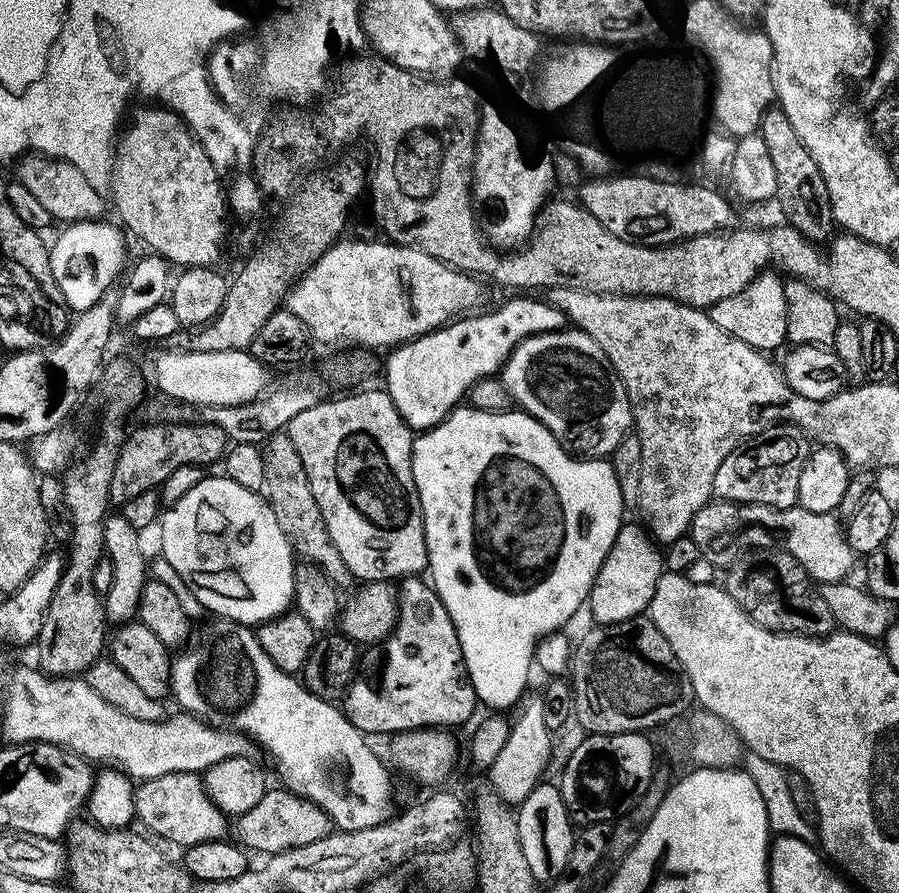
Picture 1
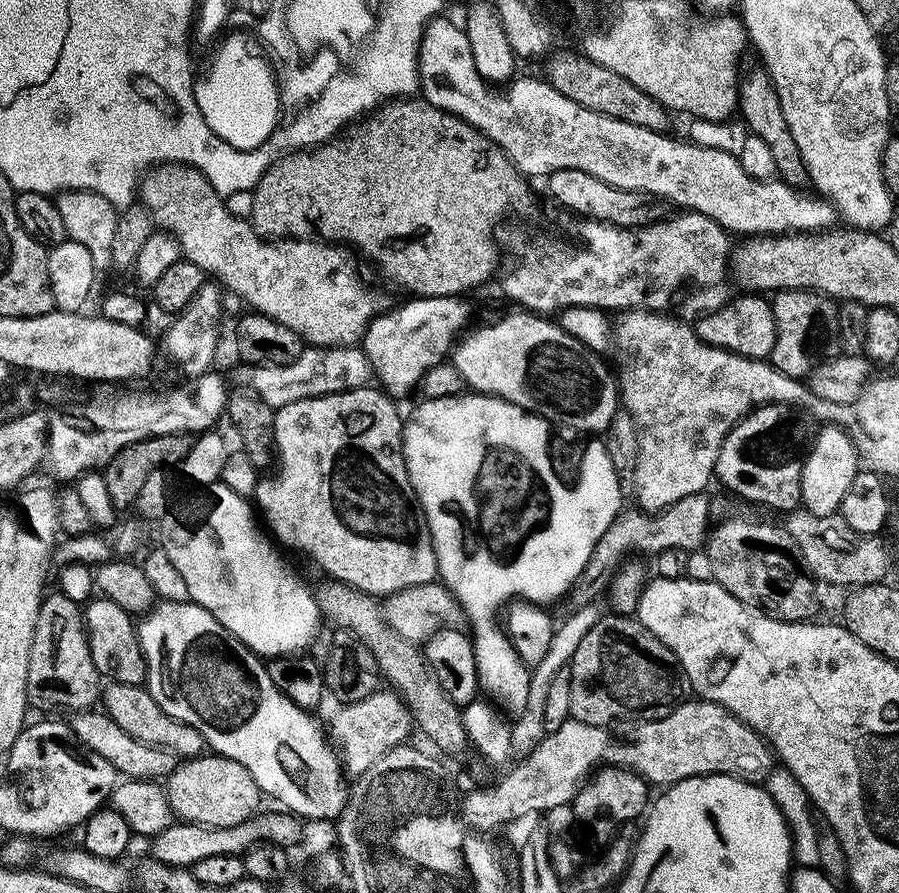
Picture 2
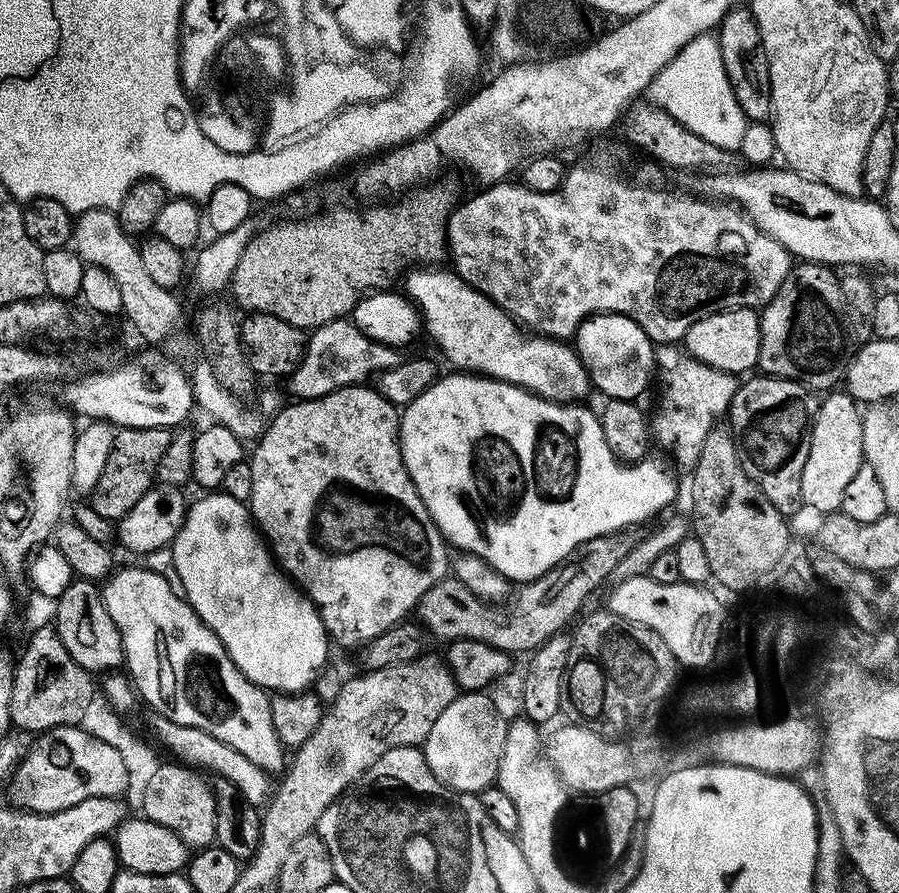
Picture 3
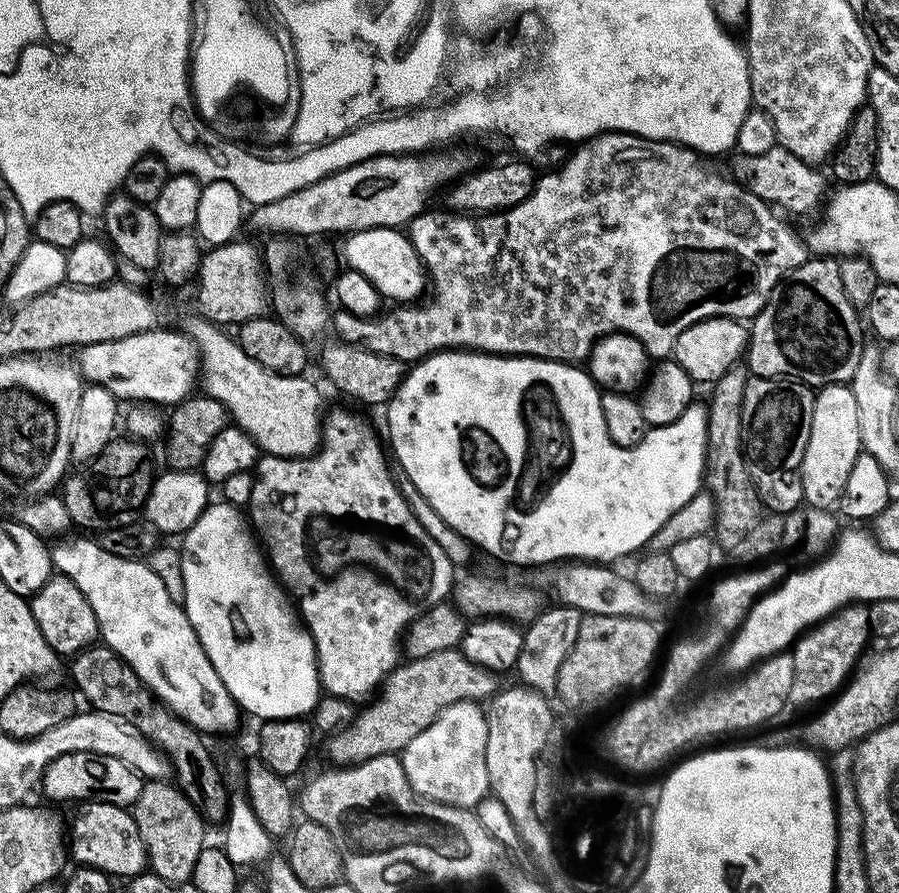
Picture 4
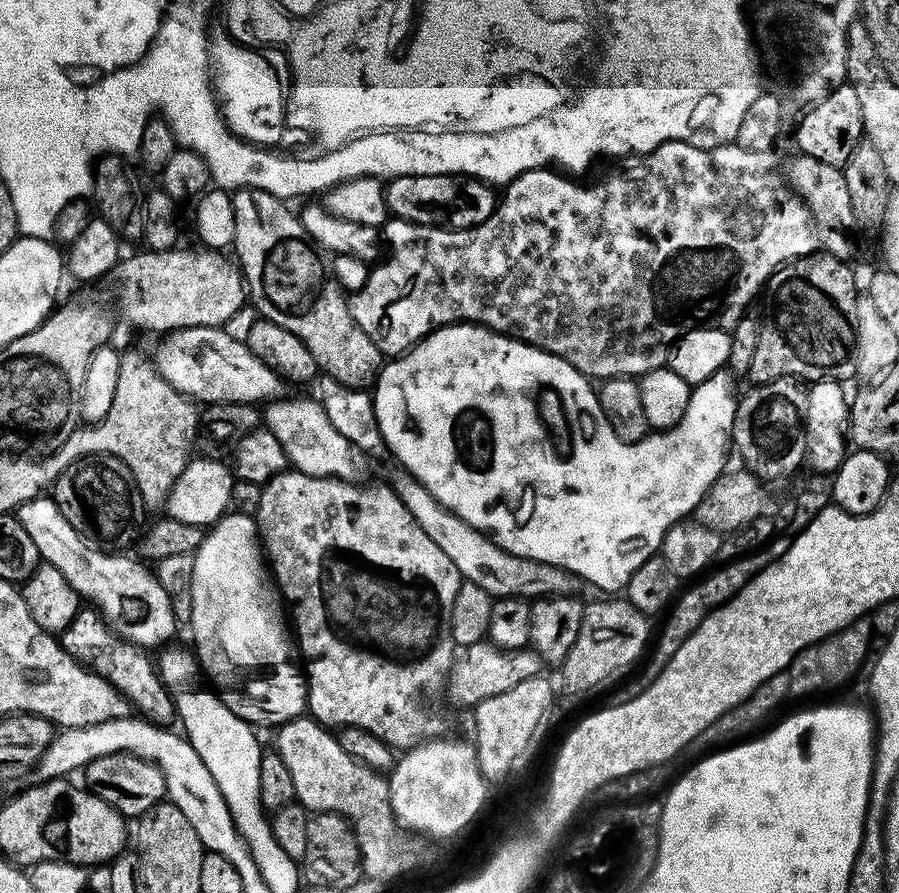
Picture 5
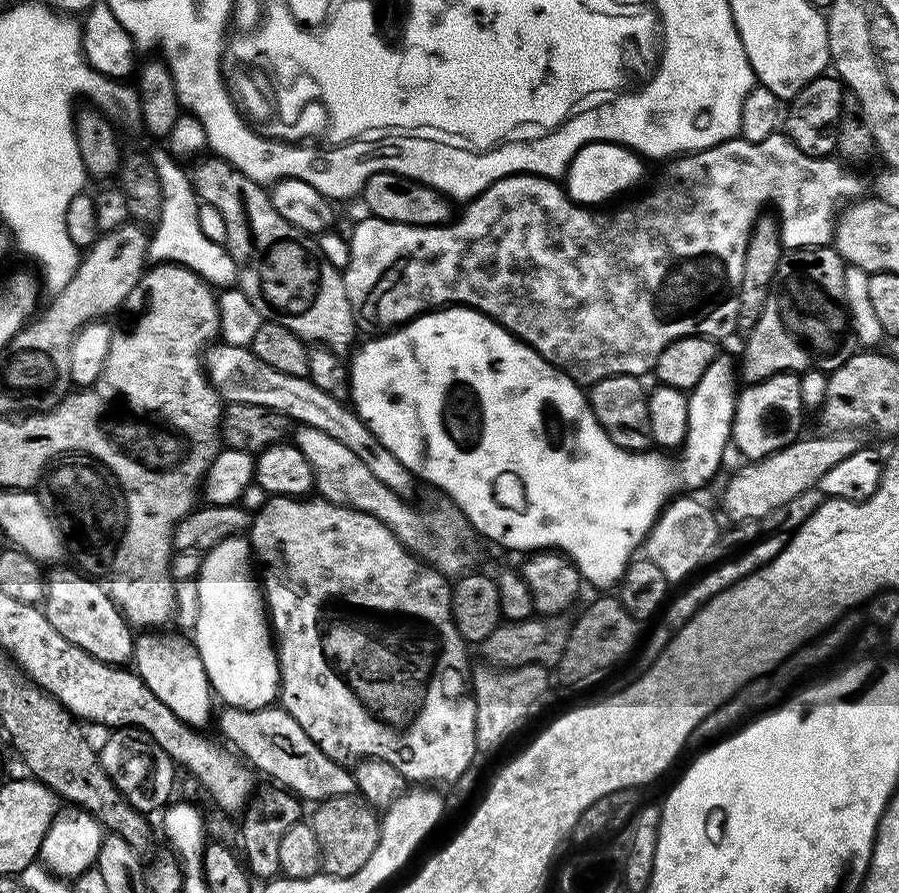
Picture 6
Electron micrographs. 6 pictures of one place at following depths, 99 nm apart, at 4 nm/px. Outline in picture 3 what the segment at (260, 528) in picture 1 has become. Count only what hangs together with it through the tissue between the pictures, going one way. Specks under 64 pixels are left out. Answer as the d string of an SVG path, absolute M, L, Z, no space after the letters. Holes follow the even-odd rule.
M223 490L201 496L204 496L201 500L192 500L187 505L184 521L170 545L172 564L176 567L183 595L202 622L214 630L246 679L276 694L305 691L329 659L330 637L316 605L278 567L250 515L247 503L235 500Z

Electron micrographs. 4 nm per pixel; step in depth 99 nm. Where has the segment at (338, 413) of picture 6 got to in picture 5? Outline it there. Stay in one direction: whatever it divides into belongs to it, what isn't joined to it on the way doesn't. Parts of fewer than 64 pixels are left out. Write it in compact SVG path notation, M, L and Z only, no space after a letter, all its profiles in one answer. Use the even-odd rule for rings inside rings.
M222 326L177 328L165 335L163 340L152 356L156 371L170 386L174 386L174 390L201 405L256 406L259 400L271 402L277 399L284 392L283 388L286 388L285 381L262 363L246 342L228 336ZM397 471L397 476L390 480L390 487L397 498L410 510L410 514L430 534L434 546L458 566L461 577L474 586L482 586L493 598L497 596L522 596L539 598L542 596L567 596L578 584L577 577L557 564L543 564L540 560L531 560L510 554L496 545L489 536L479 532L472 524L467 524L458 514L454 514L446 506L442 506L422 486L420 481L413 478L409 472Z

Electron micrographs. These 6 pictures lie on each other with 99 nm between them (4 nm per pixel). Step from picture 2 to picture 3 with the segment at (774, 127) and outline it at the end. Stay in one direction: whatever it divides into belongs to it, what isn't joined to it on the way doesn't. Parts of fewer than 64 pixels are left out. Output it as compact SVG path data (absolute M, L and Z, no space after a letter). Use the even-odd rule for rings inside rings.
M746 6L732 8L718 26L716 37L722 54L723 69L726 70L727 80L735 92L745 119L751 123L765 123L772 115L770 70L764 43L761 41L760 27L757 26L751 9Z

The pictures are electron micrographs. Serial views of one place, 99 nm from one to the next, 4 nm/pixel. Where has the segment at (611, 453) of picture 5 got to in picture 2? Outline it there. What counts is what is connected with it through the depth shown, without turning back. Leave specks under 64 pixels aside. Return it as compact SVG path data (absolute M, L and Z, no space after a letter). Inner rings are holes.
M461 394L459 396L447 396L446 398L434 398L424 400L416 408L416 413L412 417L407 417L404 426L404 461L406 470L410 474L410 482L416 491L416 497L420 499L420 505L424 511L424 517L428 523L428 529L434 542L434 554L436 555L436 571L439 579L452 591L454 598L459 602L460 608L464 611L467 623L472 623L470 635L474 646L474 658L476 659L476 678L483 695L501 713L515 718L523 714L526 710L526 702L530 694L530 668L520 660L515 652L507 632L498 623L496 625L496 611L503 609L509 601L528 600L532 604L548 606L551 600L556 600L565 595L568 589L575 584L576 580L584 573L586 562L590 562L590 554L594 554L594 546L602 534L621 515L620 508L620 488L622 482L616 476L614 466L610 462L610 454L603 443L596 442L589 448L584 448L582 455L588 460L588 465L584 466L584 480L580 483L580 488L576 492L564 492L560 484L556 484L556 476L552 476L552 468L548 468L548 456L544 456L544 428L549 424L541 416L535 416L532 412L527 412L516 404L506 402L497 396L485 396L483 394Z

